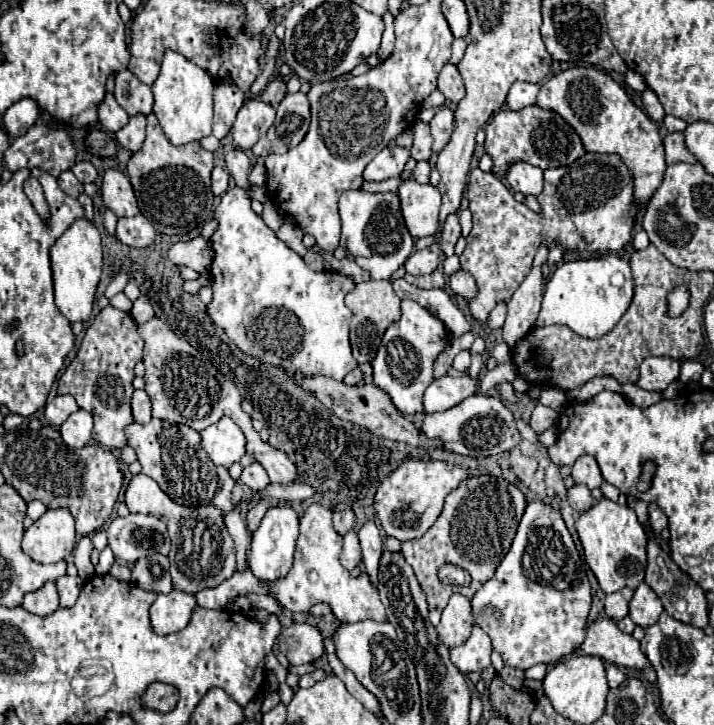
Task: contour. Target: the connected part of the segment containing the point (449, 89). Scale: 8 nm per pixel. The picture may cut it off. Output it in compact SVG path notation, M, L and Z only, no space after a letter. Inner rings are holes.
M445 64L439 72L439 90L445 94L445 98L451 104L457 104L465 96L465 84L461 80L461 74L455 64Z

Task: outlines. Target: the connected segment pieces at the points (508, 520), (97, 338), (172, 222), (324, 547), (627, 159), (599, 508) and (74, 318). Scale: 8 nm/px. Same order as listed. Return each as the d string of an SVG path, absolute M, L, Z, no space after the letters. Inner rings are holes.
M471 476L445 498L441 516L421 538L413 538L401 544L401 556L415 570L415 576L427 596L429 610L443 610L453 592L461 592L463 596L473 598L473 594L495 574L495 568L507 554L525 506L527 502L523 492L507 480L495 476ZM443 564L469 570L473 578L471 586L453 588L441 584L439 568Z
M113 306L103 308L93 324L87 328L85 338L77 350L77 356L59 378L59 392L71 394L79 408L87 410L95 418L93 438L105 448L119 450L125 446L125 426L133 422L131 416L131 394L133 394L133 368L141 360L143 340L137 332L137 324L129 312L115 310Z
M155 114L147 116L147 138L143 146L131 156L127 174L133 184L139 210L153 228L167 236L181 236L193 228L203 226L213 218L213 194L211 194L211 170L213 152L205 150L199 142L175 146L163 134Z
M311 504L300 519L299 540L297 540L293 566L285 578L267 582L269 596L273 596L283 608L291 612L307 612L319 602L329 602L339 622L357 622L361 618L383 622L385 608L379 600L377 590L369 582L369 576L359 574L357 578L353 578L349 570L345 570L339 564L341 546L343 546L343 538L333 528L333 510L329 506Z
M577 66L547 80L537 96L537 106L557 112L581 138L587 152L617 154L633 178L633 196L641 210L665 176L665 154L657 124L633 104L627 92L607 74L593 66Z
M601 498L593 508L589 508L579 516L575 528L583 544L585 560L593 570L593 574L597 576L603 592L611 594L625 586L635 590L643 582L645 566L647 566L647 552L645 552L647 536L635 512L629 506L619 506L613 500Z
M77 218L49 248L49 258L57 308L69 318L69 322L87 322L93 310L95 290L103 270L103 248L99 230L87 218Z

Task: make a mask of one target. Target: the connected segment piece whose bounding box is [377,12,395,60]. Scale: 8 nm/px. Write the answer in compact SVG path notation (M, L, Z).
M387 12L383 16L383 22L385 22L385 32L383 32L383 42L381 42L381 48L377 52L379 60L385 60L391 52L393 52L393 44L395 44L395 34L393 34L393 16L391 12Z

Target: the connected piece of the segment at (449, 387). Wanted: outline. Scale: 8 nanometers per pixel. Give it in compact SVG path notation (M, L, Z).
M451 376L437 378L423 394L425 412L433 414L433 412L449 410L449 408L457 406L459 402L463 402L471 394L475 394L475 380L471 376L465 376L465 378L451 378Z

